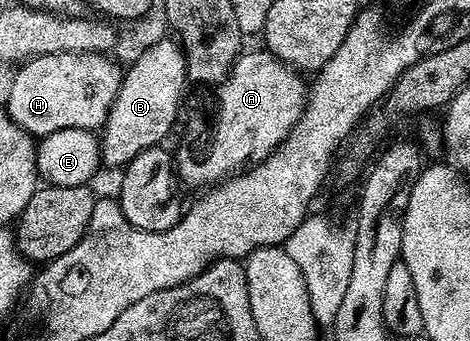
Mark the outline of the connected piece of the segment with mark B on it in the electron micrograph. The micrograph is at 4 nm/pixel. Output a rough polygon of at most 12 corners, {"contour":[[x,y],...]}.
{"contour":[[162,38],[125,68],[101,128],[122,169],[179,122],[185,53]]}

